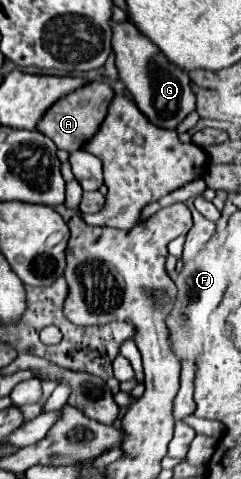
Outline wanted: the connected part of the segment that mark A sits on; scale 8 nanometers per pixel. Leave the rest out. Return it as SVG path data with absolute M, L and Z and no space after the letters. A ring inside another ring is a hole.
M90 82L80 90L74 90L72 94L66 94L64 98L60 98L60 102L56 102L56 106L50 106L44 114L44 118L40 118L36 130L40 130L42 134L46 134L48 138L52 138L52 142L66 152L74 152L80 150L88 138L92 138L98 130L98 126L102 124L102 118L106 114L108 108L108 100L114 96L112 88L104 82Z

